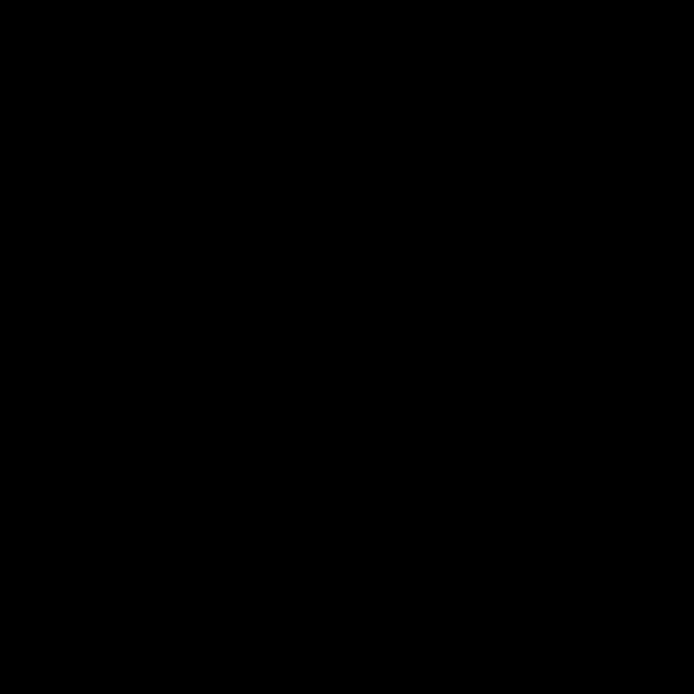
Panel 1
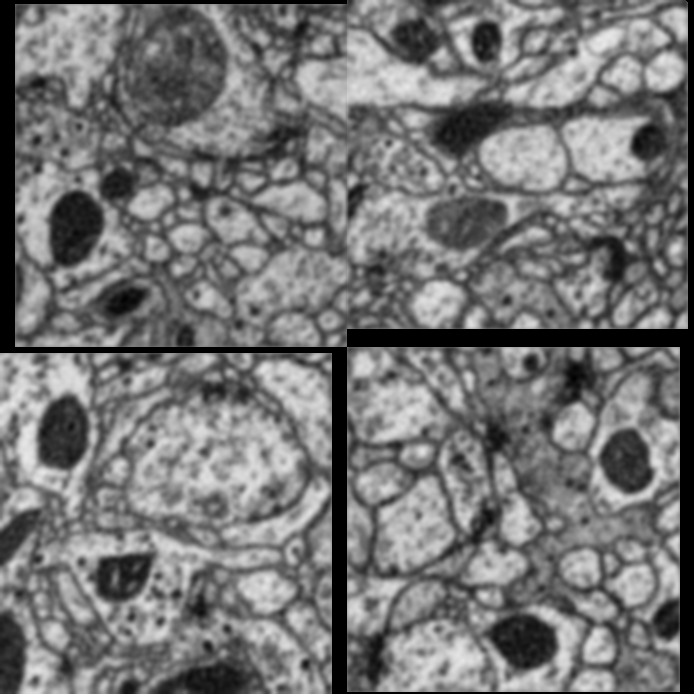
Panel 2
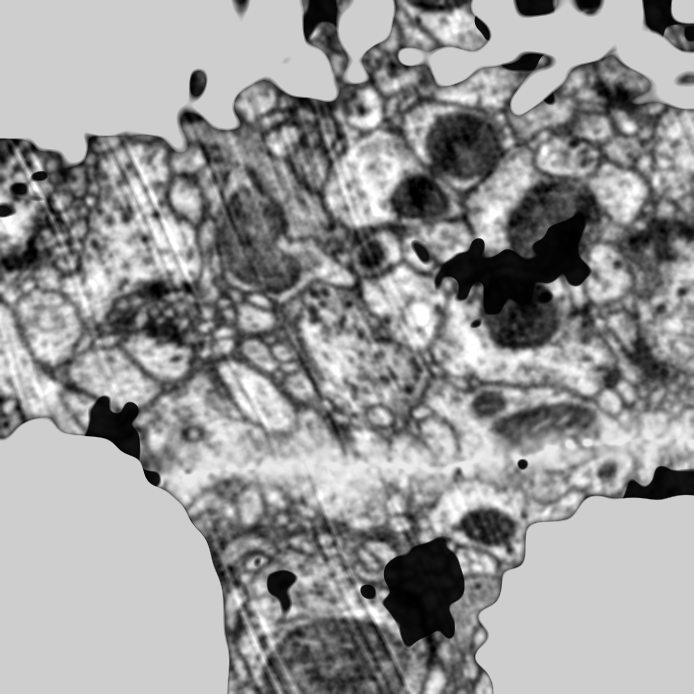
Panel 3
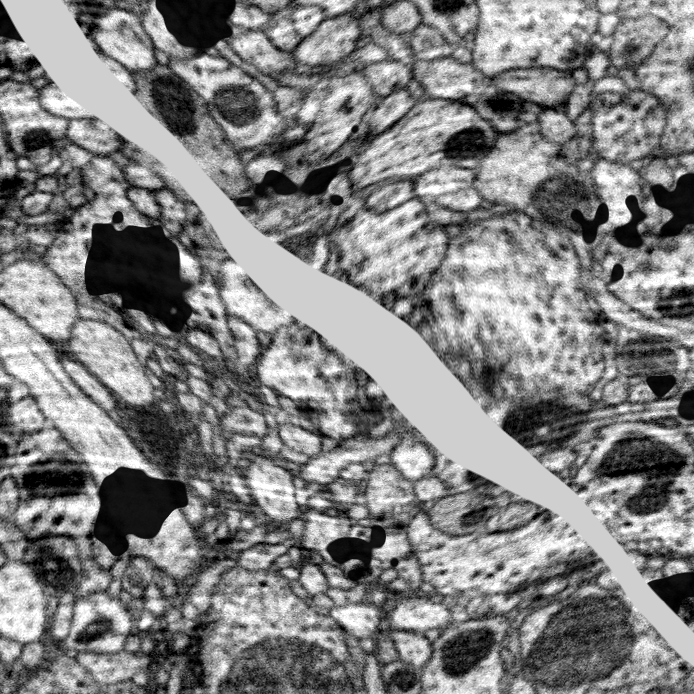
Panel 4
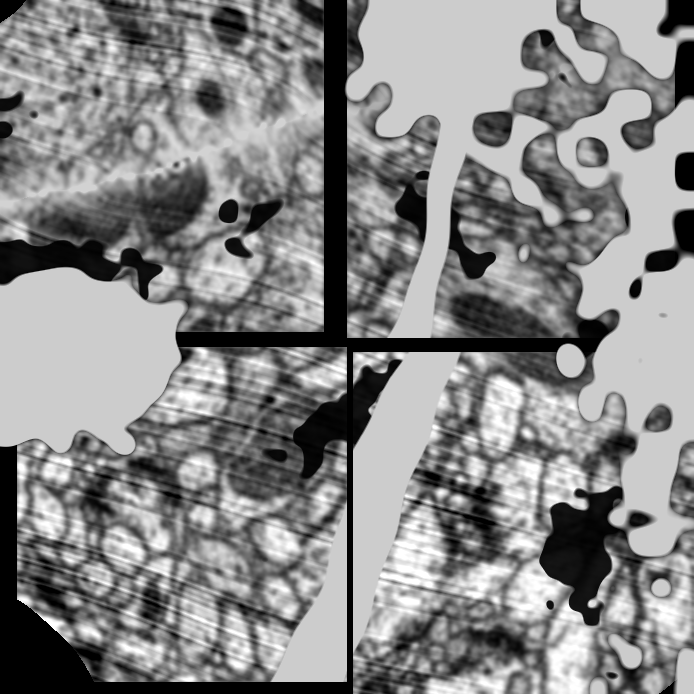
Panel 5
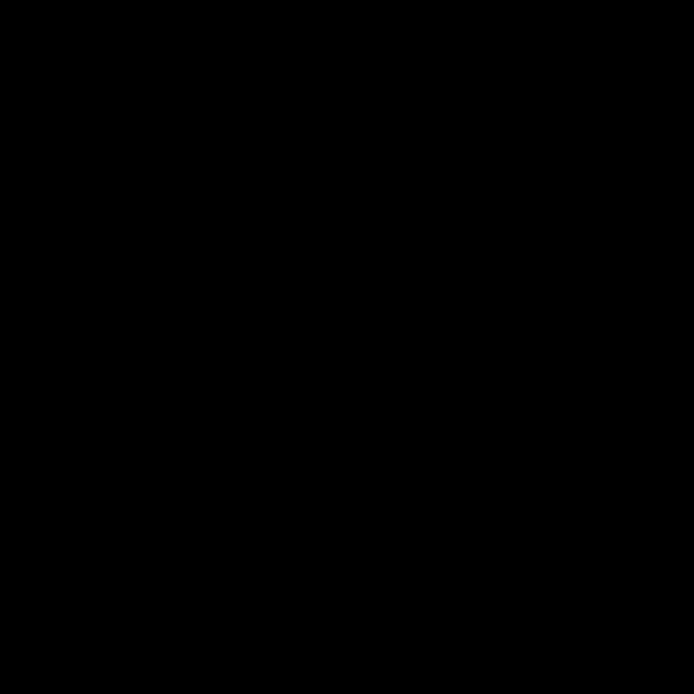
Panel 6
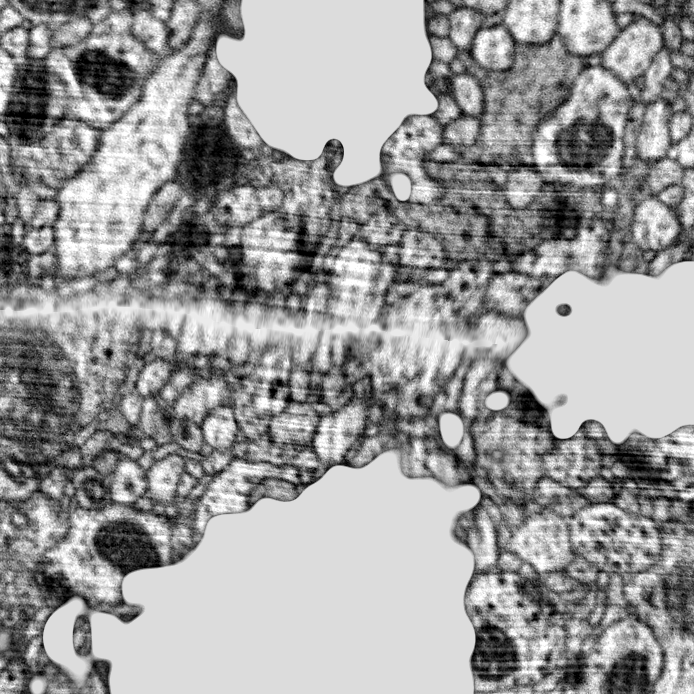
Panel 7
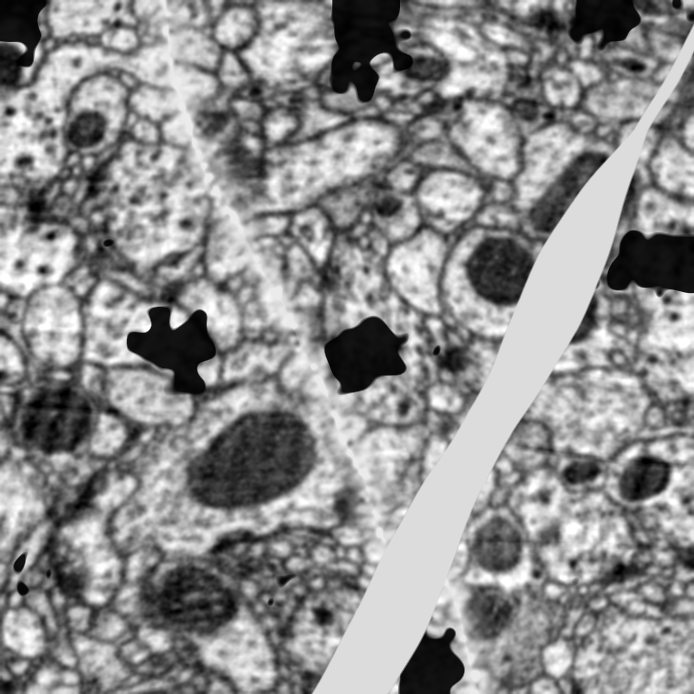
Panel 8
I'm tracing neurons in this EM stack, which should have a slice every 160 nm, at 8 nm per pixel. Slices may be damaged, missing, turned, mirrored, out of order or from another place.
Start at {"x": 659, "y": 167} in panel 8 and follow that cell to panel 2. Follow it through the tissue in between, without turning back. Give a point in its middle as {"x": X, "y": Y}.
{"x": 267, "y": 592}

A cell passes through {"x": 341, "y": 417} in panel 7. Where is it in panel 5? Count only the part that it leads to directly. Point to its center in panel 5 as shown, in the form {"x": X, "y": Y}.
{"x": 312, "y": 177}

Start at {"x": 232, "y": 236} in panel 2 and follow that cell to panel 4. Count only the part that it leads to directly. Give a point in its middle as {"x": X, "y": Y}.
{"x": 326, "y": 537}

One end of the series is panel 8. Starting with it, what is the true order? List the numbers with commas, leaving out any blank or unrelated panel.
8, 5, 3, 4, 7, 2

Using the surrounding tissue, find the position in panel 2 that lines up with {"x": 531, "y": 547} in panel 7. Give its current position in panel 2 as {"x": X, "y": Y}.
{"x": 238, "y": 593}

